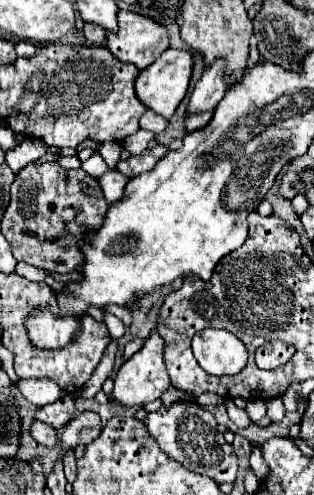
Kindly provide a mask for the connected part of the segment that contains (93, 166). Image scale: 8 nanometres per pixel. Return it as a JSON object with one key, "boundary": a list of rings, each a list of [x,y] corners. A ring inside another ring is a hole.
{"boundary":[[[94,154],[88,160],[84,160],[80,164],[80,168],[86,170],[92,178],[100,178],[104,172],[108,172],[108,166],[106,166],[106,162],[104,162],[104,158],[100,154]]]}

